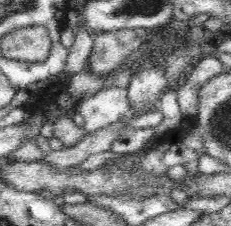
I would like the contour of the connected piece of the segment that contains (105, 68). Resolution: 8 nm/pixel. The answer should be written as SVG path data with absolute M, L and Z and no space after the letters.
M128 28L112 32L90 32L92 50L87 59L87 69L94 76L104 79L118 68L119 64L142 46L135 31Z

